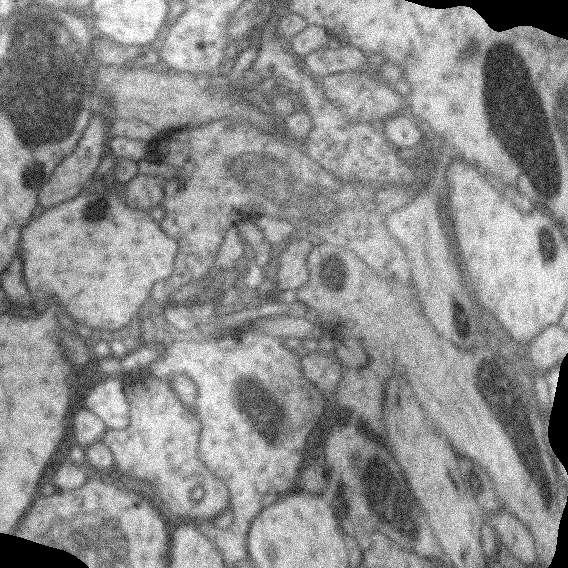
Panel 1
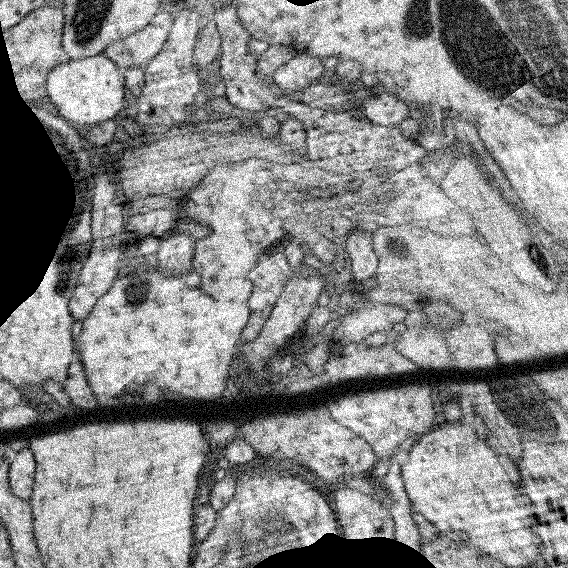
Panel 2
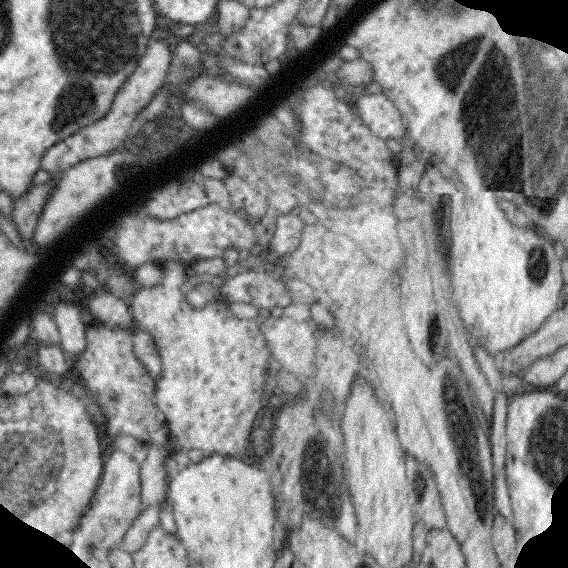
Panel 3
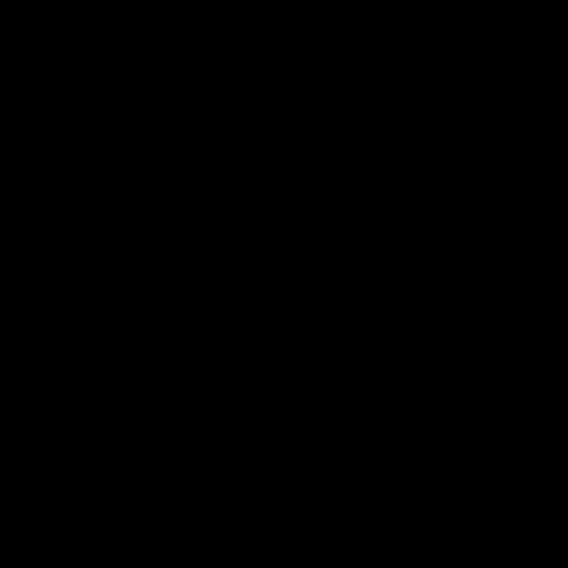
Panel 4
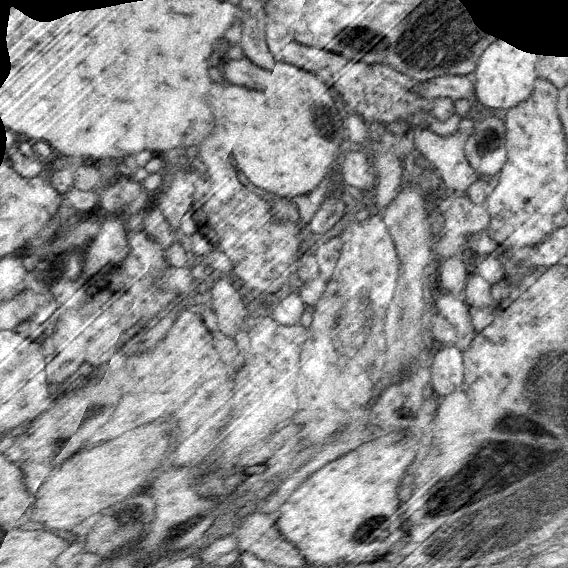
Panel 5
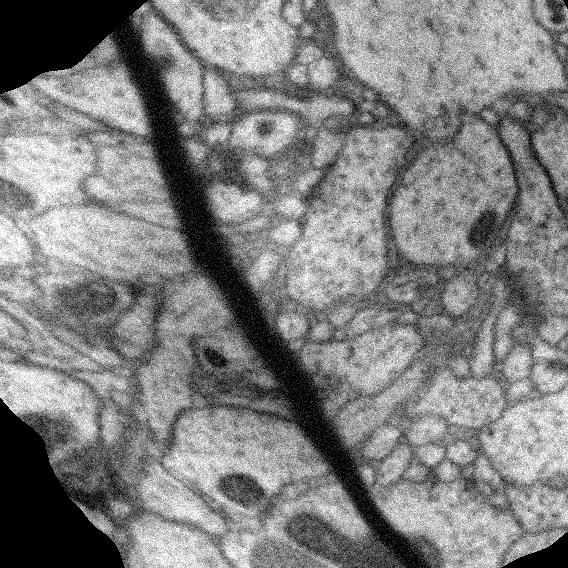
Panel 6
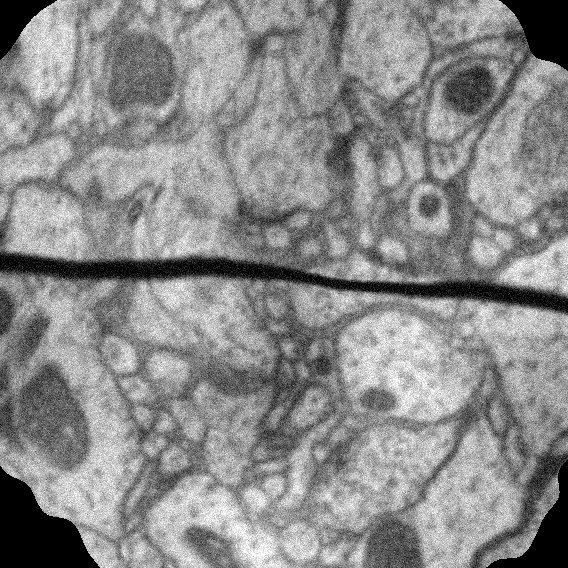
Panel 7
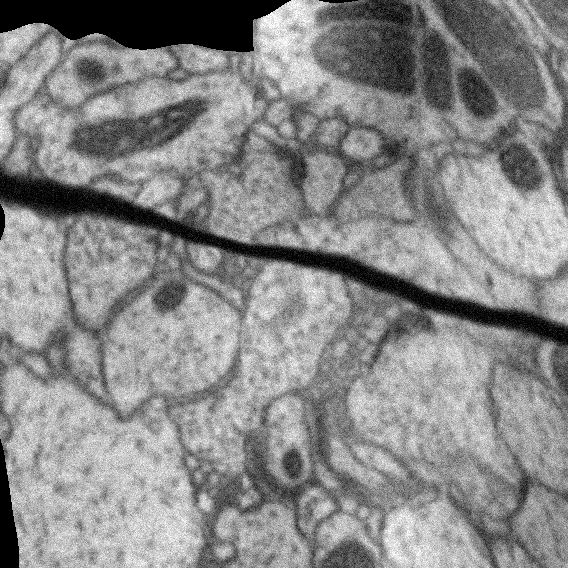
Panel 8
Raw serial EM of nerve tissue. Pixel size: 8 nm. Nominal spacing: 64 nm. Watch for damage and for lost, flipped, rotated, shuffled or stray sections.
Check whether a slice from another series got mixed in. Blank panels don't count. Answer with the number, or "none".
none

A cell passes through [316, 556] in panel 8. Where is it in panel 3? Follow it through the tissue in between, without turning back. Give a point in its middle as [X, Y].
[116, 506]

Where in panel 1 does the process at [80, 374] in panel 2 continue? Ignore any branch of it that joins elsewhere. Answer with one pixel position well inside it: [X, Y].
[12, 283]

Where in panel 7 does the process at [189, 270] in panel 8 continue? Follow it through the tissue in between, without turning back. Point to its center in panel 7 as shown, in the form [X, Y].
[321, 356]

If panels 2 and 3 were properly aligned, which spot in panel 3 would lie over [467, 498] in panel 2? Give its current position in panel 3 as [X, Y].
[225, 531]

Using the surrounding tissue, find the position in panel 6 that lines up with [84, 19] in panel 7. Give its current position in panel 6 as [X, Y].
[22, 361]

